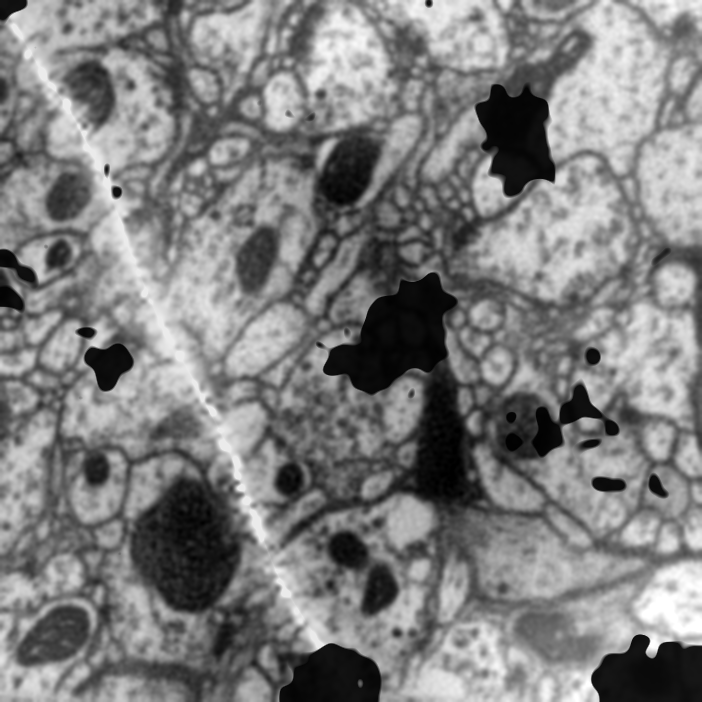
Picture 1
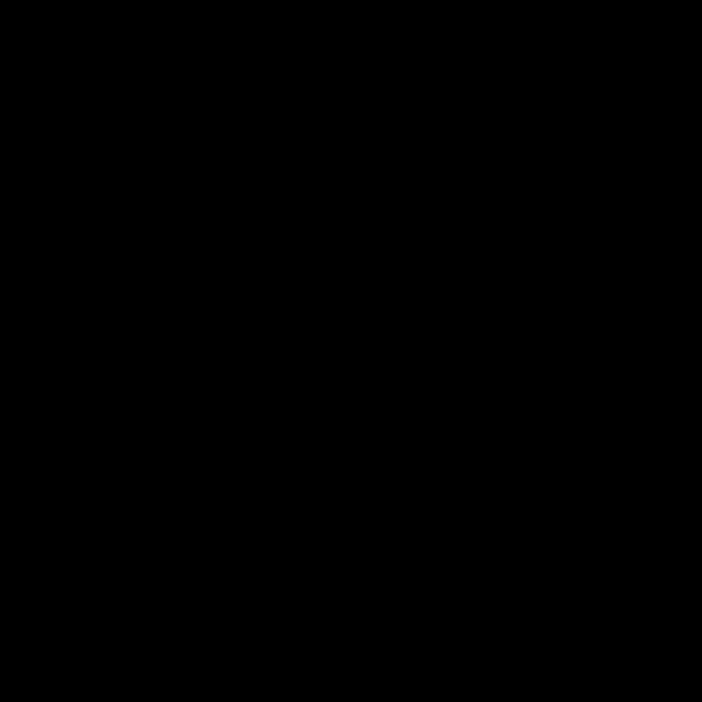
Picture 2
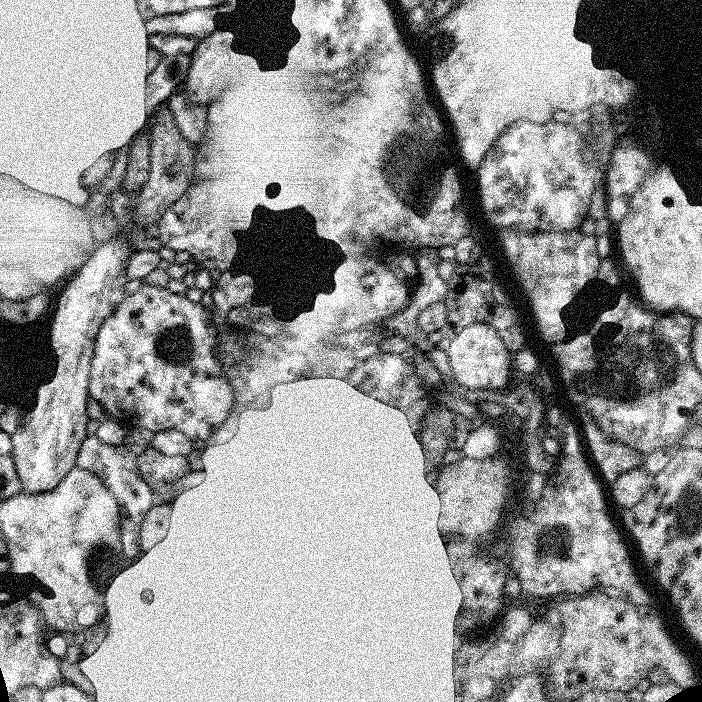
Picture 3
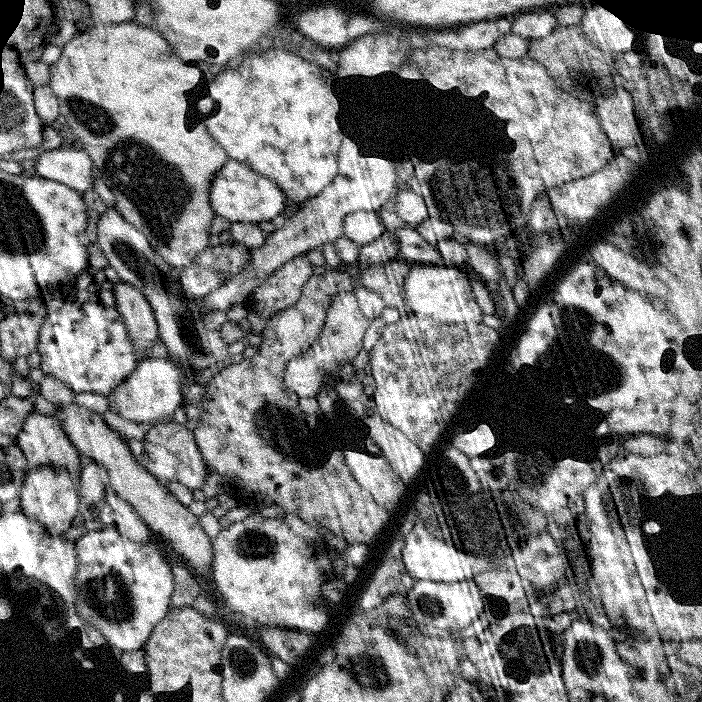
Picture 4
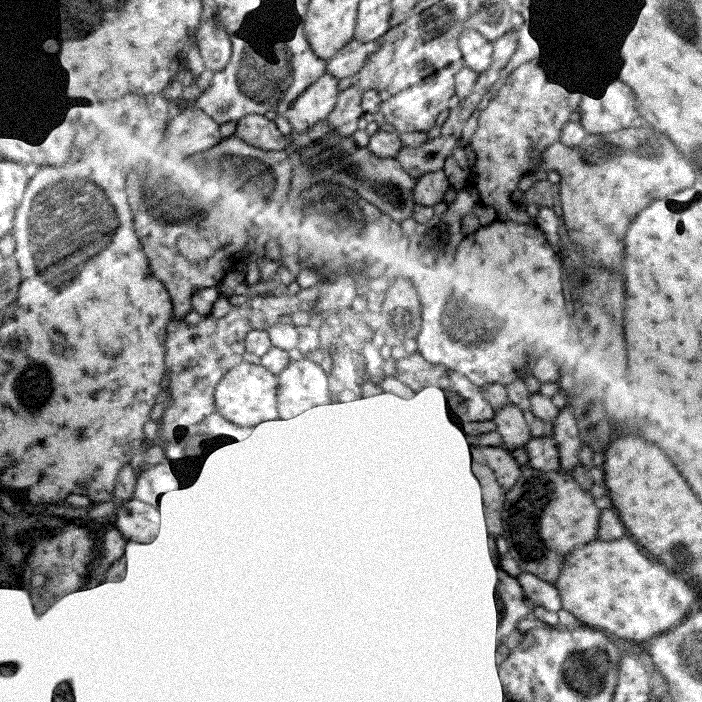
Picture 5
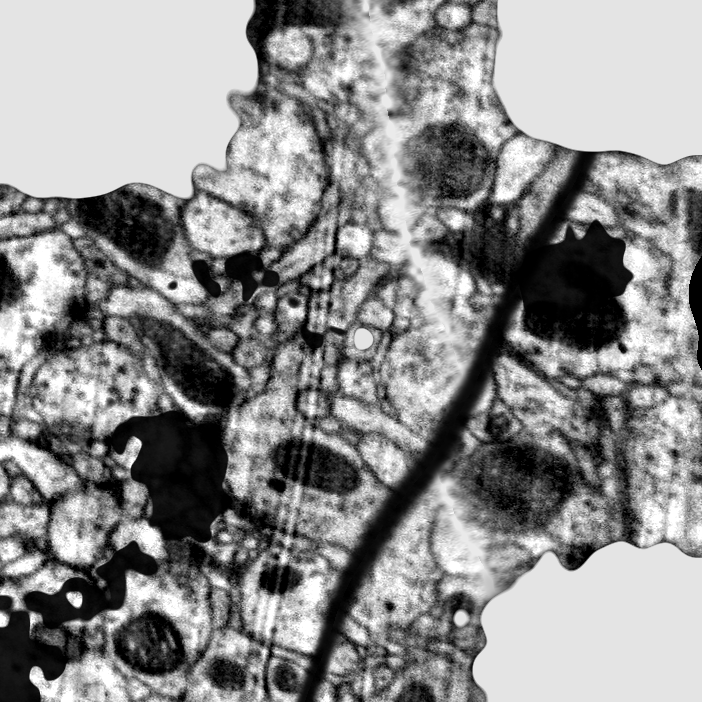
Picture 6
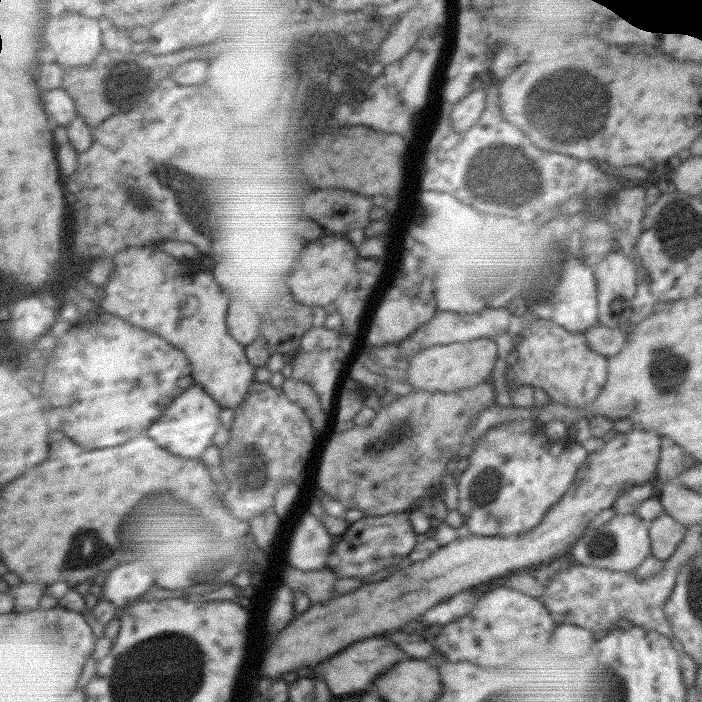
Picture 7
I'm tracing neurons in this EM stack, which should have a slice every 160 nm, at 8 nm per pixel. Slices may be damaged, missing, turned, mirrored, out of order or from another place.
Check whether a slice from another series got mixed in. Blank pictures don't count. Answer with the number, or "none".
5

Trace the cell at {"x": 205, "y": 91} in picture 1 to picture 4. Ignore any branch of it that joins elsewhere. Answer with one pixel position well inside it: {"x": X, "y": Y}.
{"x": 118, "y": 516}

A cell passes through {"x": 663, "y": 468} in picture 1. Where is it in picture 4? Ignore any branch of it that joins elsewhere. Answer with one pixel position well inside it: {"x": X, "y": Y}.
{"x": 581, "y": 70}

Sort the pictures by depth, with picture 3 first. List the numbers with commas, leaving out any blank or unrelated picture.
3, 7, 4, 6, 1

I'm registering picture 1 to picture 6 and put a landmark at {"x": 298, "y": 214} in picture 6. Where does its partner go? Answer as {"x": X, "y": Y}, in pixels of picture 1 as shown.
{"x": 509, "y": 270}

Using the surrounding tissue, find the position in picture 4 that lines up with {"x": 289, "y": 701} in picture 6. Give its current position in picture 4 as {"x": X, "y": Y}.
{"x": 240, "y": 679}

